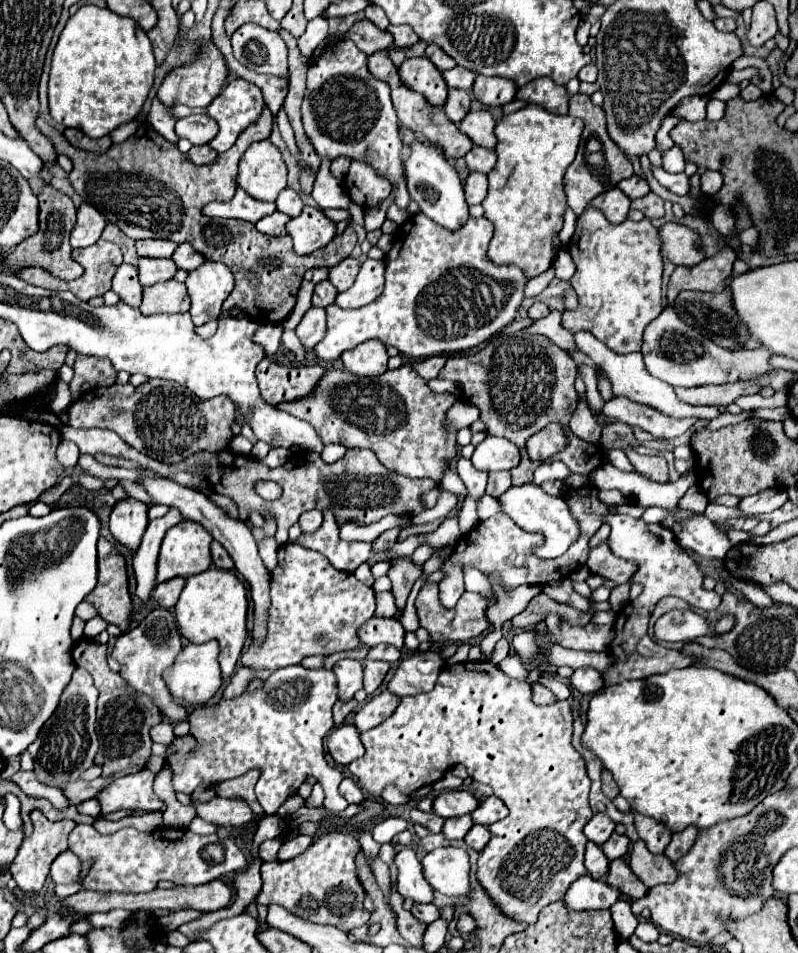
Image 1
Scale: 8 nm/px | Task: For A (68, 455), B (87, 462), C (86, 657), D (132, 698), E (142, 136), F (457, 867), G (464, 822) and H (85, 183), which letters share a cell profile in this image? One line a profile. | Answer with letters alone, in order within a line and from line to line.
A
B
C D
E H
F
G

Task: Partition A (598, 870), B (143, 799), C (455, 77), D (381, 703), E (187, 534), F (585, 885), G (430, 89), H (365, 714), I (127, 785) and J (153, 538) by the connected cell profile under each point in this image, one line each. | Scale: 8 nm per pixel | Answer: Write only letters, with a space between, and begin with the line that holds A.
A
B I
C
D H
E
F
G
J

